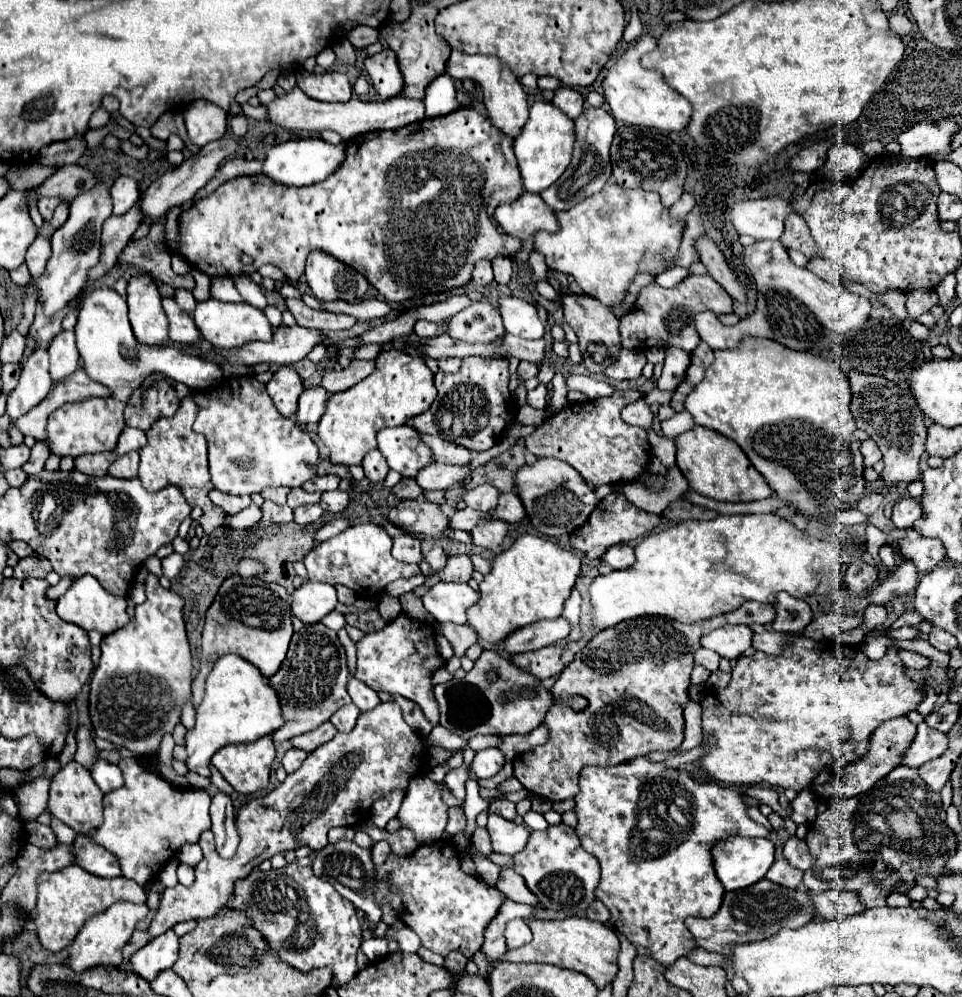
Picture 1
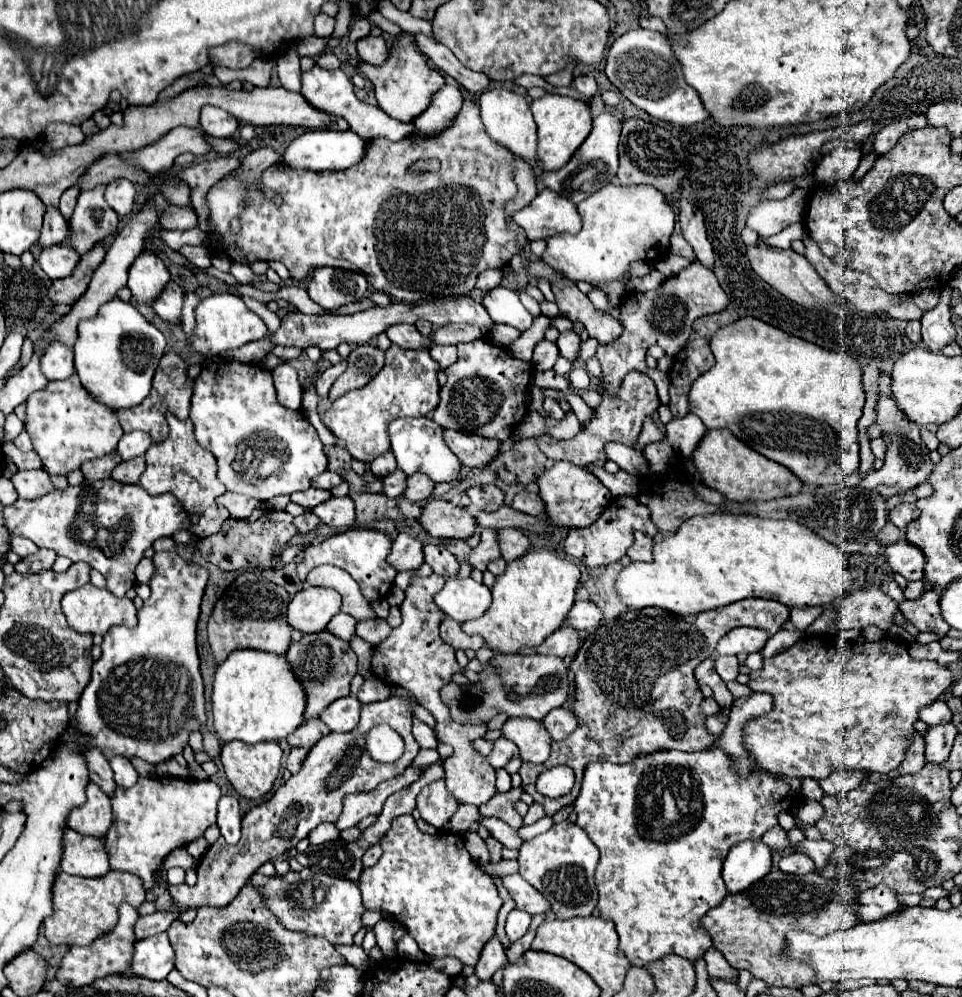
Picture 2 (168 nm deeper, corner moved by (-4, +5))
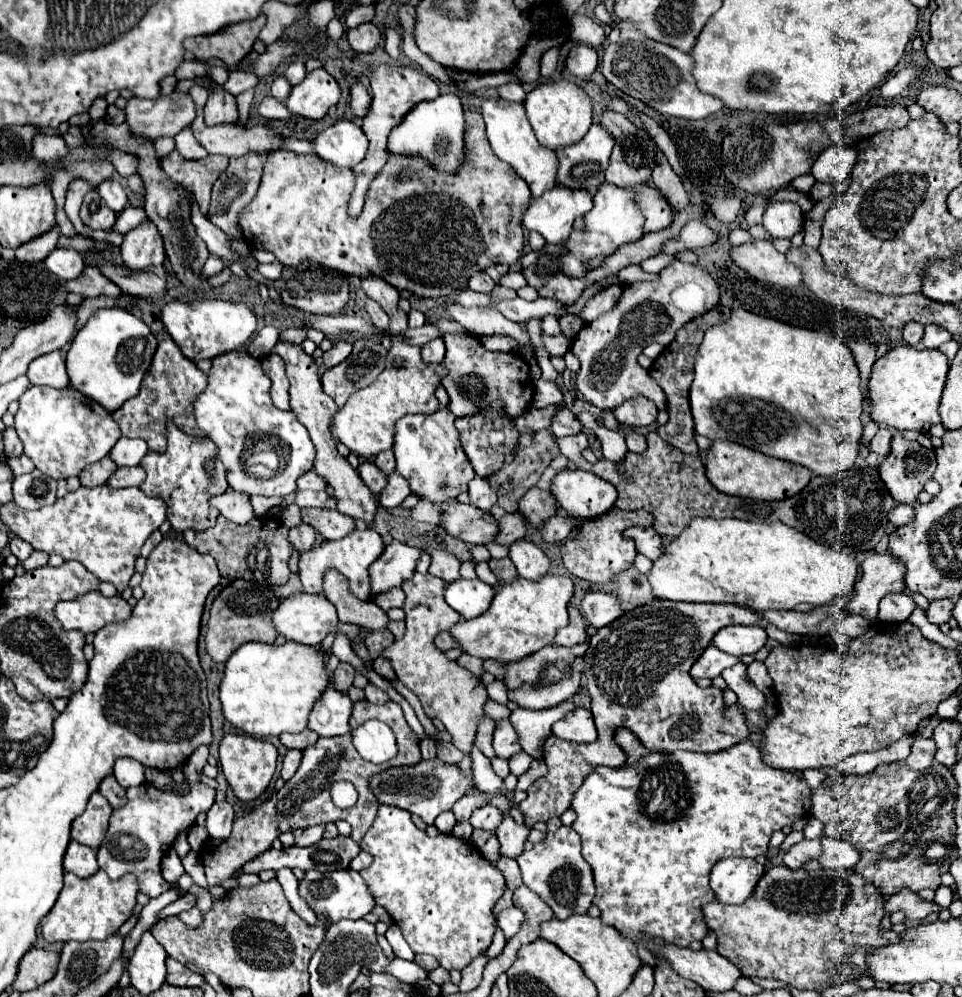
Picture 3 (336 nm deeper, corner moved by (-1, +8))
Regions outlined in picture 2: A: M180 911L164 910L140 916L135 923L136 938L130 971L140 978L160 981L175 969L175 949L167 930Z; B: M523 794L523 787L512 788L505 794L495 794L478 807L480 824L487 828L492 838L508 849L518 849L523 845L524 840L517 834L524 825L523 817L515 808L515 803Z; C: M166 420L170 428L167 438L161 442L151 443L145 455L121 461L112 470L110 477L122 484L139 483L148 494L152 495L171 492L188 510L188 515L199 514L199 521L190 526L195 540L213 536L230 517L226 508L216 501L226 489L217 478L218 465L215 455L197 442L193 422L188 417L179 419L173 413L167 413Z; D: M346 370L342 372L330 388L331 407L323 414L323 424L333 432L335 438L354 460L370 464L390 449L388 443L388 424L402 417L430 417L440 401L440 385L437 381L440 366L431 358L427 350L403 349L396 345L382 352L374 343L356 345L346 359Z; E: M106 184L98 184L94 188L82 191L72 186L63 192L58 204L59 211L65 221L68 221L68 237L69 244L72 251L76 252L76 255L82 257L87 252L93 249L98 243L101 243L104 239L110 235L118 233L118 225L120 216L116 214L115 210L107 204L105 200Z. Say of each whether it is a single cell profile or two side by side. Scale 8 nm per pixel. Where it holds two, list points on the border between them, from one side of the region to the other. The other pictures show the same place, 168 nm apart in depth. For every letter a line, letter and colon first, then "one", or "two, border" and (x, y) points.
A: two, border (166, 931), (154, 933), (136, 941)
B: two, border (480, 819), (489, 816), (500, 817), (517, 829)
C: two, border (144, 455), (145, 466), (139, 476), (139, 482)
D: two, border (385, 352), (383, 364), (373, 377), (360, 387), (350, 389), (332, 401)
E: two, border (82, 192), (77, 196), (68, 221)

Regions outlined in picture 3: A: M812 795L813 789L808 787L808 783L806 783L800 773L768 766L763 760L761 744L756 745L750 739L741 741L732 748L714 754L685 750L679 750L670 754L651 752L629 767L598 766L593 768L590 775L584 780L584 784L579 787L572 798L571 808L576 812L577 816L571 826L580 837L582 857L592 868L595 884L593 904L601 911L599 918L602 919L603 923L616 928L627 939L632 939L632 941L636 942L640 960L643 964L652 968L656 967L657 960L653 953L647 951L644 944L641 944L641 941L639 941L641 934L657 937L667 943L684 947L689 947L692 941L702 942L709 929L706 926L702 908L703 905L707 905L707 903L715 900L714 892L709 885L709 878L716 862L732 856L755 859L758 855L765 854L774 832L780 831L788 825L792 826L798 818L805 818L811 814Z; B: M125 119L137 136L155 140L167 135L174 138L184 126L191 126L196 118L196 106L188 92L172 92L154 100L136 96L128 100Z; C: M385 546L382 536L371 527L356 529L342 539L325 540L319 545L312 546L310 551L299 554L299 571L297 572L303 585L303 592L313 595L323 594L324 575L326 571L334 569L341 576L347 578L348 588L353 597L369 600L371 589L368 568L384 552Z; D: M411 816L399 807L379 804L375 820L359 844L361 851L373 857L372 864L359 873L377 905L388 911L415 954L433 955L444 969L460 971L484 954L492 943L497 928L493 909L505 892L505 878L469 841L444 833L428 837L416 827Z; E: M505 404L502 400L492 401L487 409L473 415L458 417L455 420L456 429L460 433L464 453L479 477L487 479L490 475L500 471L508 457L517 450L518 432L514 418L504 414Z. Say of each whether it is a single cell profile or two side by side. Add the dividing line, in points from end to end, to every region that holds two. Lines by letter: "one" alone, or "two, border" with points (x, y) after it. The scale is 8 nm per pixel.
A: one
B: one
C: one
D: one
E: one

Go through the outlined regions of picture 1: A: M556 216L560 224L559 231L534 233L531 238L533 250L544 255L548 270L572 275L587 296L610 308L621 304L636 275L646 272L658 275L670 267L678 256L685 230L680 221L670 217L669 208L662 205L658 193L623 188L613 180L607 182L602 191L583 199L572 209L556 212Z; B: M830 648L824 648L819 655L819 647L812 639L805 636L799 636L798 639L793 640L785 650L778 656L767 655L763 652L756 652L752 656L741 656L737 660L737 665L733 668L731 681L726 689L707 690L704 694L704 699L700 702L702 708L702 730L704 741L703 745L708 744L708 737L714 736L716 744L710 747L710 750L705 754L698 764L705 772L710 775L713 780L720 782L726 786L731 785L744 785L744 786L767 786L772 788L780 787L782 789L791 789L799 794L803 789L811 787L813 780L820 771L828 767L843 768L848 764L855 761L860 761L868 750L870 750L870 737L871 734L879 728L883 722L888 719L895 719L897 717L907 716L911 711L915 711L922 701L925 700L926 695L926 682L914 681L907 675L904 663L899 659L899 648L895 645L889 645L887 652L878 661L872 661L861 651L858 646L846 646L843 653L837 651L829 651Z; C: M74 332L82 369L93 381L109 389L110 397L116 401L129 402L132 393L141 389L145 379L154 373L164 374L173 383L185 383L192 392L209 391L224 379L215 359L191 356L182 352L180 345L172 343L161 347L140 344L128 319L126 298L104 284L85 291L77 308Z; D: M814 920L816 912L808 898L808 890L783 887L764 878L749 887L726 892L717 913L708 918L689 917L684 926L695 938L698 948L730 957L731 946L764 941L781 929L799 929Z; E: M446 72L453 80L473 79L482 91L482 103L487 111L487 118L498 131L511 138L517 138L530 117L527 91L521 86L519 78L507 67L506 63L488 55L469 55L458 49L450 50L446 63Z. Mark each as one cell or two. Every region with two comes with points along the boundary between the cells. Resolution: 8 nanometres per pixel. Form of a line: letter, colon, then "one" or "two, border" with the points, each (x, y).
A: one
B: one
C: one
D: one
E: one

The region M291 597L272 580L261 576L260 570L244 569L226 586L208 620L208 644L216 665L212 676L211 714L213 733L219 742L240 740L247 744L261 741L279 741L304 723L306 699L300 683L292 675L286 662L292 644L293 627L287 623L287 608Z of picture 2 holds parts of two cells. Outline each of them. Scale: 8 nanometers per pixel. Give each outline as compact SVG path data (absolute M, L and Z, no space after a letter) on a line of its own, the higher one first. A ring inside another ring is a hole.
M252 568L240 571L238 576L232 581L232 584L226 586L208 620L208 644L212 652L211 657L214 659L214 664L220 665L231 652L243 649L286 656L292 644L291 634L293 632L293 627L287 623L287 608L290 599L291 597L286 590L279 587L272 580L267 580L265 576L261 576L260 570Z
M243 649L231 652L224 662L216 665L211 714L213 733L221 744L232 740L255 744L284 739L304 723L305 707L304 690L288 668L286 656Z

